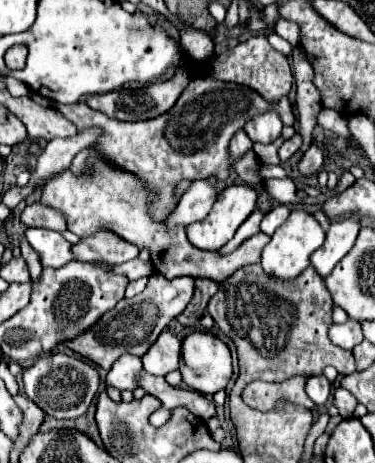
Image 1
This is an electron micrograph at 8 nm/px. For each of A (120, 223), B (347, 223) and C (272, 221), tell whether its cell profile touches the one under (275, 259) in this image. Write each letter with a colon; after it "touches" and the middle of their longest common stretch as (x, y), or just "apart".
A: touches (262, 249)
B: touches (316, 249)
C: touches (281, 223)

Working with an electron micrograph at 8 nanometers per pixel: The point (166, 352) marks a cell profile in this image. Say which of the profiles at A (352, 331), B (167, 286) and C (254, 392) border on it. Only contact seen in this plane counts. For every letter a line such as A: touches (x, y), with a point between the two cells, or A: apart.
A: apart
B: touches (154, 342)
C: apart

